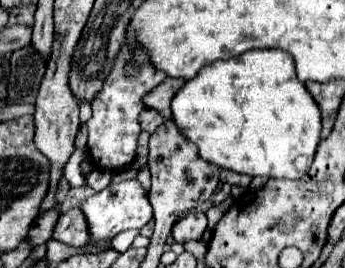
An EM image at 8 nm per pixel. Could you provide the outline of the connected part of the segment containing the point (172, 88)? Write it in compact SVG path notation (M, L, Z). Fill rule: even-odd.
M167 77L163 83L159 83L155 89L151 89L145 97L143 97L143 105L147 109L155 109L159 115L163 115L163 119L171 119L171 99L175 95L175 91L179 91L179 87L183 87L183 79L171 79Z

